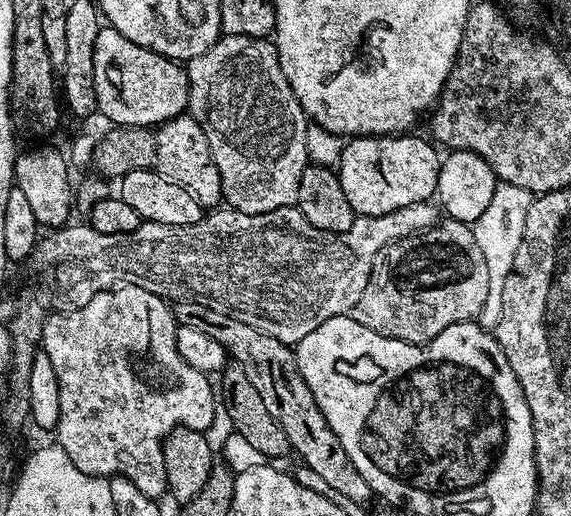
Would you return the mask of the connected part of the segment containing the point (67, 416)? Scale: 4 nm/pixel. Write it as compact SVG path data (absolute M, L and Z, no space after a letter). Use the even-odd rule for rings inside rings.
M115 287L113 291L101 291L99 295L94 295L88 305L84 305L75 311L63 311L54 313L47 318L43 329L43 339L41 351L48 355L52 366L56 371L56 379L59 382L60 393L60 417L56 428L57 446L72 457L72 465L89 475L101 475L103 477L113 477L123 475L140 493L144 493L150 499L158 499L167 494L166 490L166 470L164 469L164 453L162 443L166 440L166 434L177 427L187 427L197 431L209 432L209 427L214 423L214 403L216 407L216 392L209 387L207 372L192 369L184 357L176 349L176 333L178 324L174 321L174 312L171 304L167 300L160 298L156 293L148 293L148 289L139 287Z

